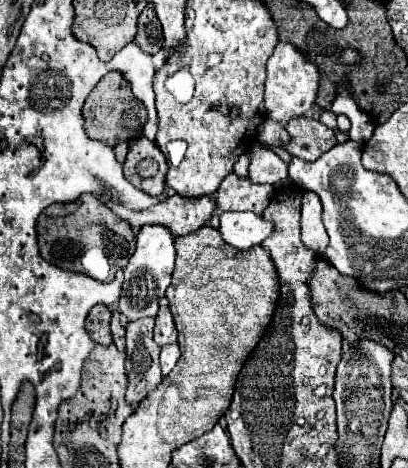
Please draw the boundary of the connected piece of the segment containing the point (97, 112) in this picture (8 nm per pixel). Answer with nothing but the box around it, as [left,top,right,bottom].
[83,71,147,145]

